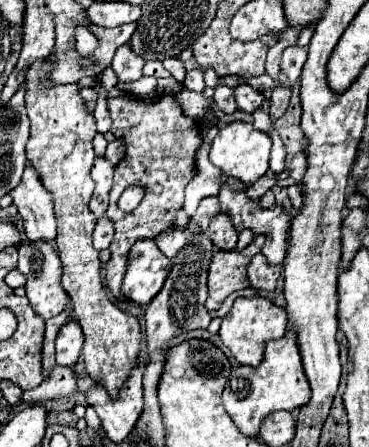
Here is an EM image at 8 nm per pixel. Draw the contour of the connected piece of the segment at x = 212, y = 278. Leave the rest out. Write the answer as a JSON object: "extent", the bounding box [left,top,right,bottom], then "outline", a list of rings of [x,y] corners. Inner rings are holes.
{"extent":[207,235,265,311],"outline":[[[255,235],[255,239],[243,251],[215,251],[213,263],[209,267],[209,297],[207,297],[207,311],[217,311],[225,297],[233,291],[241,291],[249,287],[247,279],[247,265],[251,263],[253,255],[261,251],[265,243],[263,235]]]}

